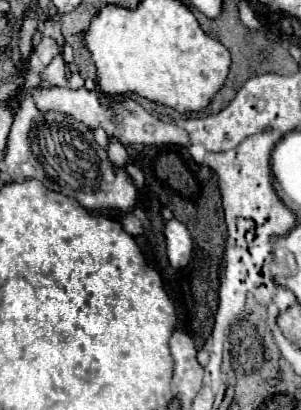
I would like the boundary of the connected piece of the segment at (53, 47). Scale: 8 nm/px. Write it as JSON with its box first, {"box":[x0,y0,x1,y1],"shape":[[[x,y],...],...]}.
{"box":[36,38,60,64],"shape":[[[42,38],[42,42],[36,46],[36,56],[40,58],[42,64],[50,64],[50,60],[58,54],[60,54],[60,48],[54,38]]]}

